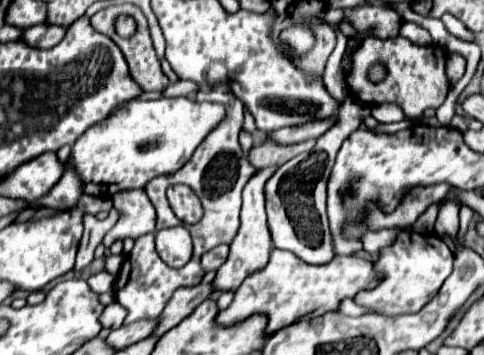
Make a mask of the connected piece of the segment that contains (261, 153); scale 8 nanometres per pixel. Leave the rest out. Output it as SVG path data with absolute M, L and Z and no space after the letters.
M256 141L256 145L252 147L252 151L248 153L248 161L256 167L256 169L264 169L264 167L272 167L272 165L284 165L286 161L290 161L292 157L306 153L314 147L316 141L304 141L304 143L296 143L292 147L280 147L278 143L268 143L268 141Z

